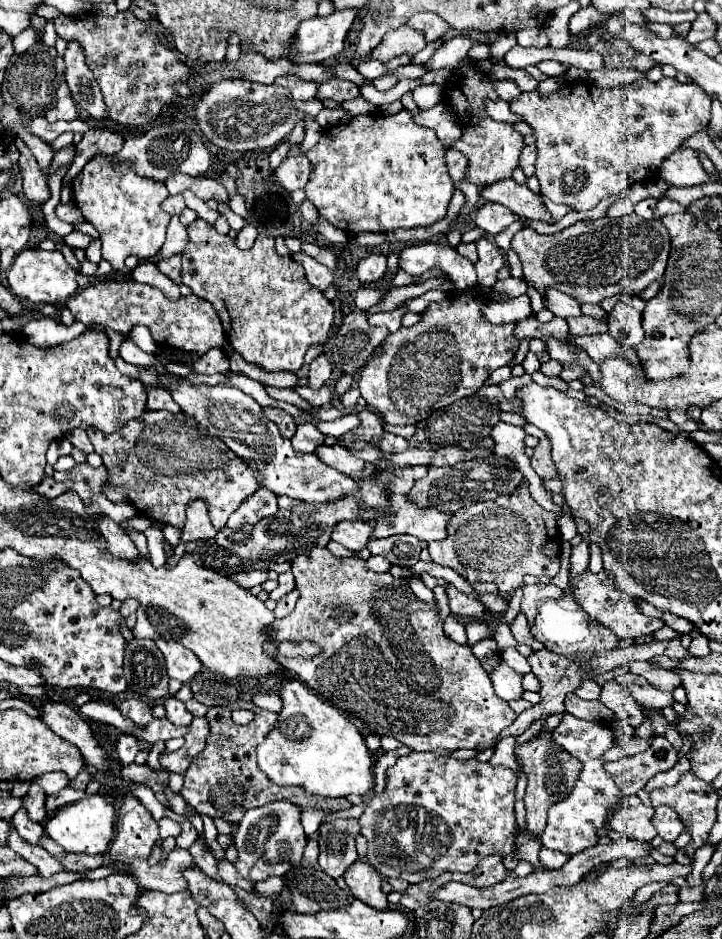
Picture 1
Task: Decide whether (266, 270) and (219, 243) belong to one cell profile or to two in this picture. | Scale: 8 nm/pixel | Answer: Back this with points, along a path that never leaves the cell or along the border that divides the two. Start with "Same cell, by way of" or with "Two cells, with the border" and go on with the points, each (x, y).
Same cell, by way of (243, 262)

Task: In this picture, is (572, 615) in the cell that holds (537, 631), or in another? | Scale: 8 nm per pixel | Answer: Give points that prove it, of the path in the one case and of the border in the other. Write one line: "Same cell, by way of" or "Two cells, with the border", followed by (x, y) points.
Same cell, by way of (555, 626)

